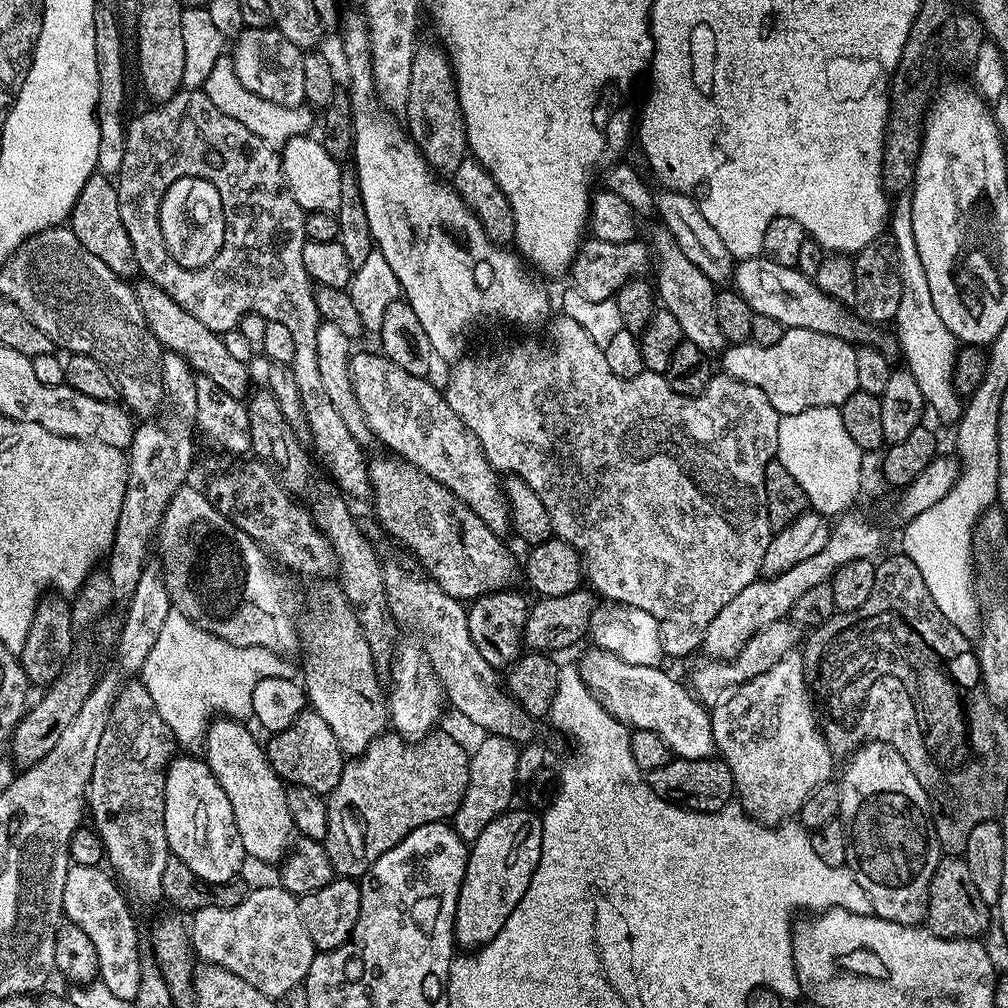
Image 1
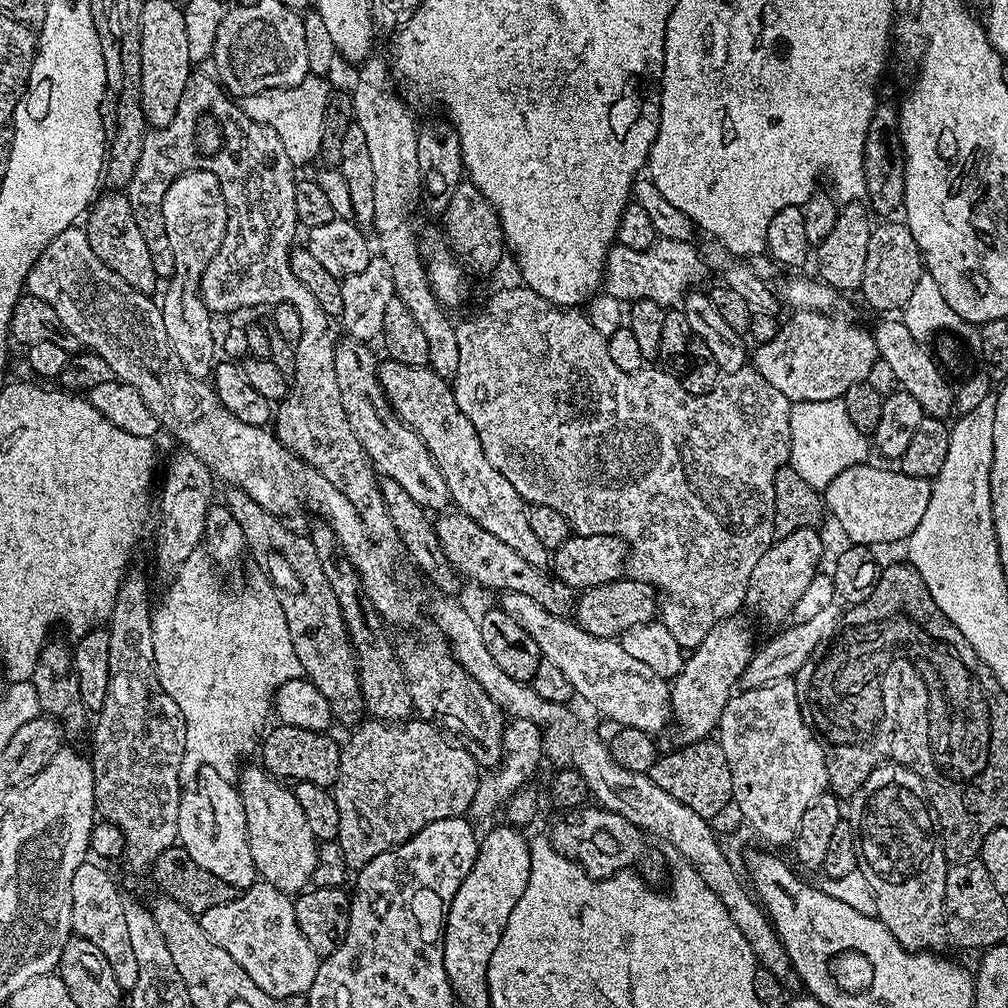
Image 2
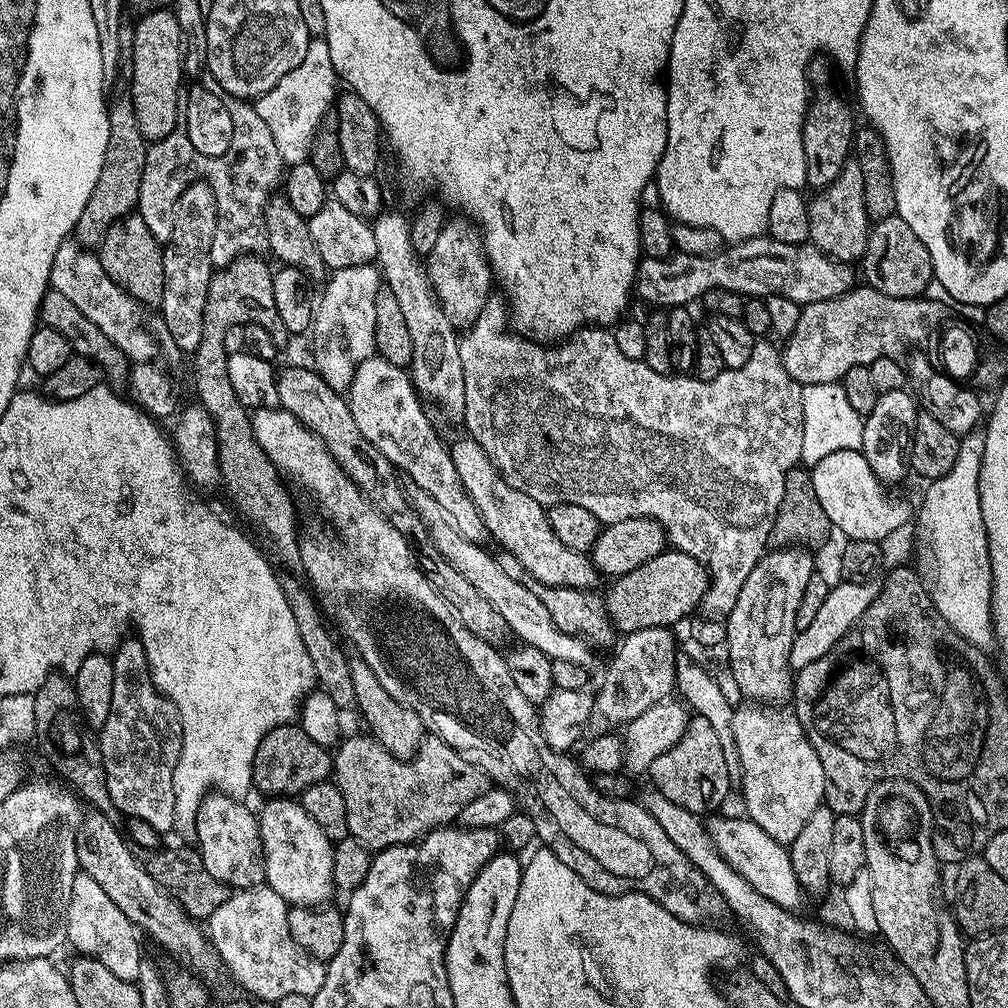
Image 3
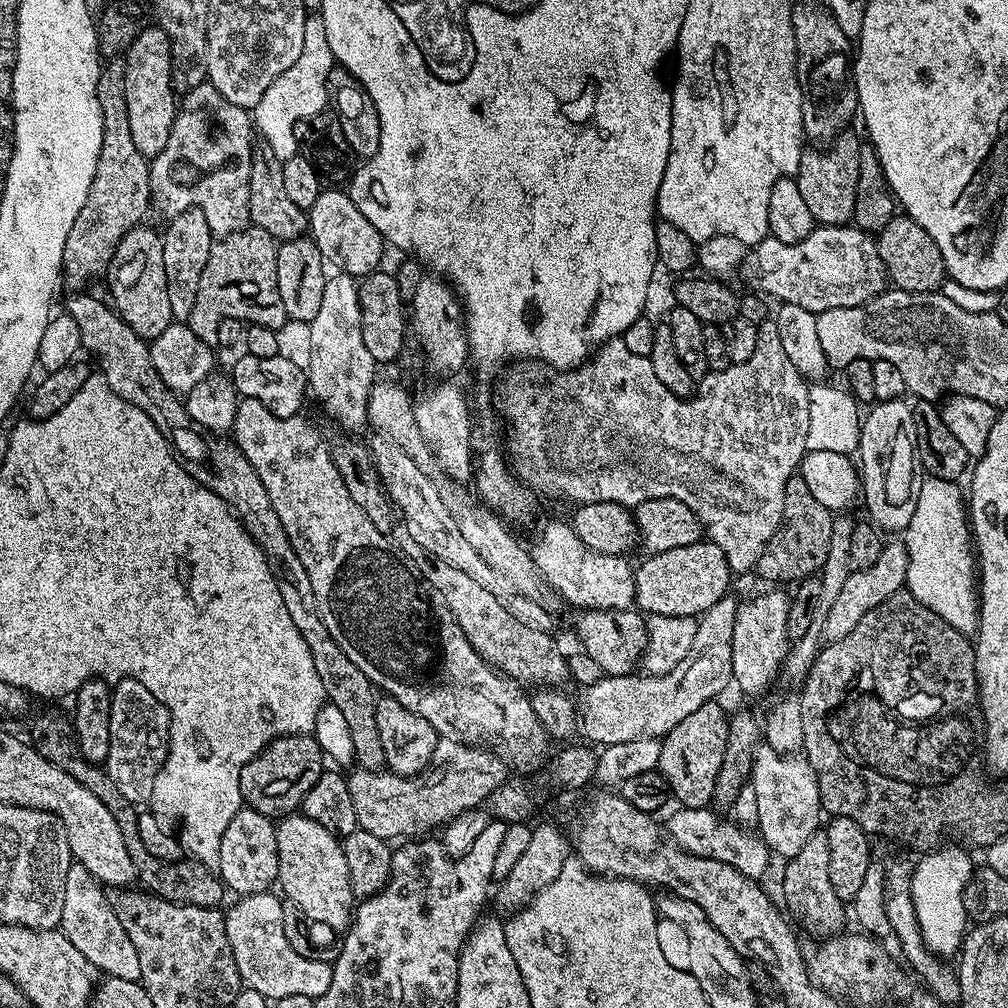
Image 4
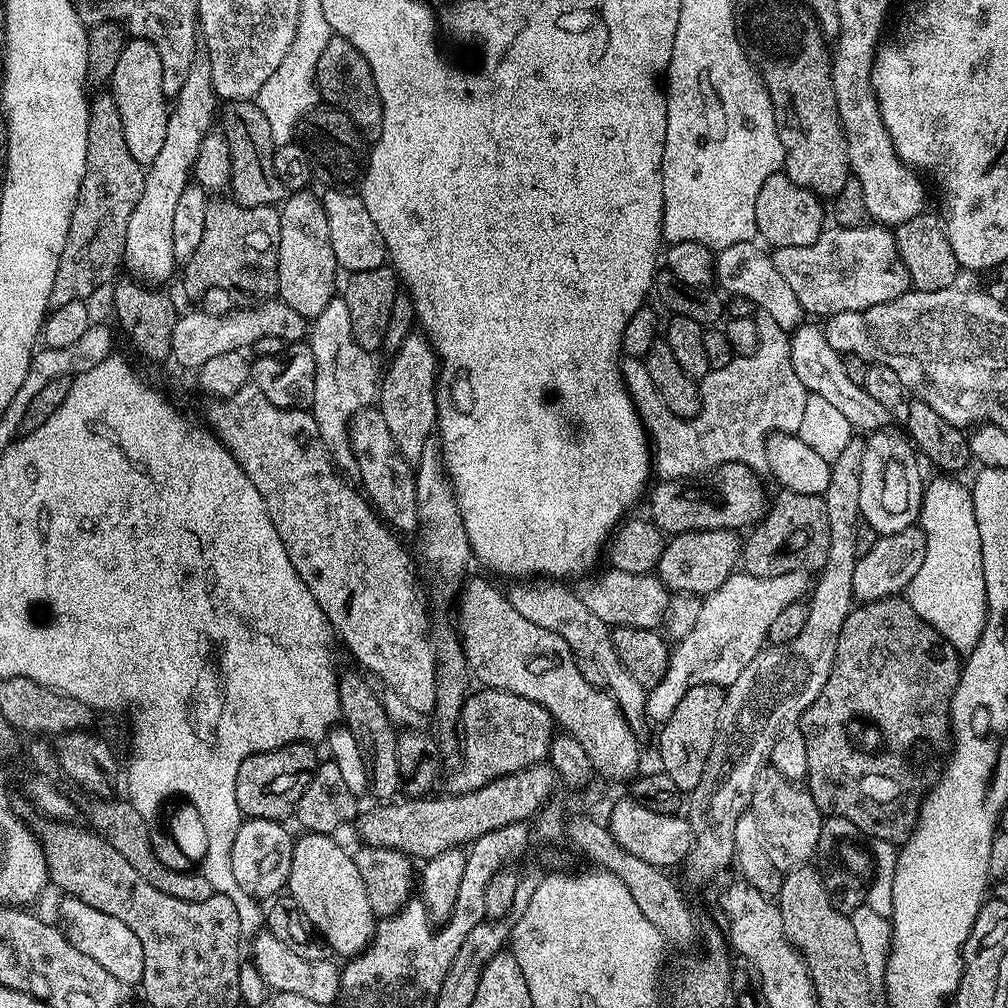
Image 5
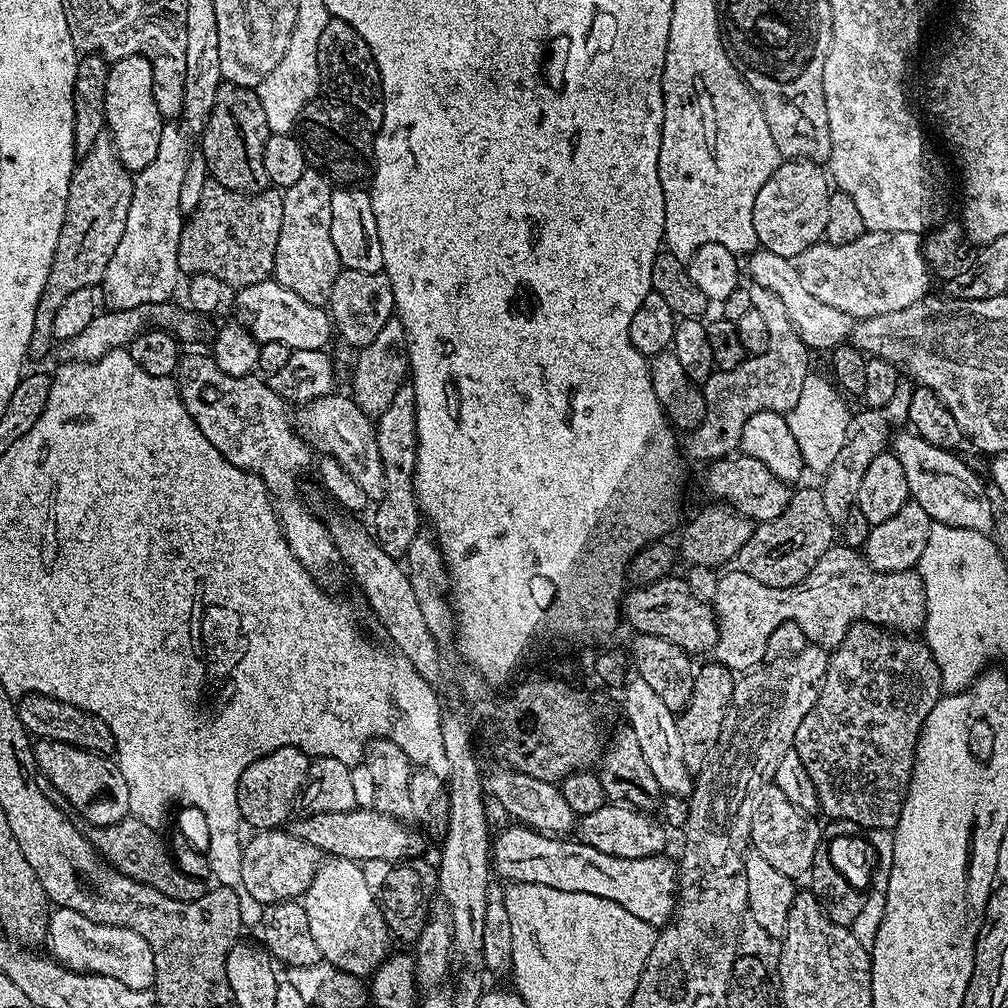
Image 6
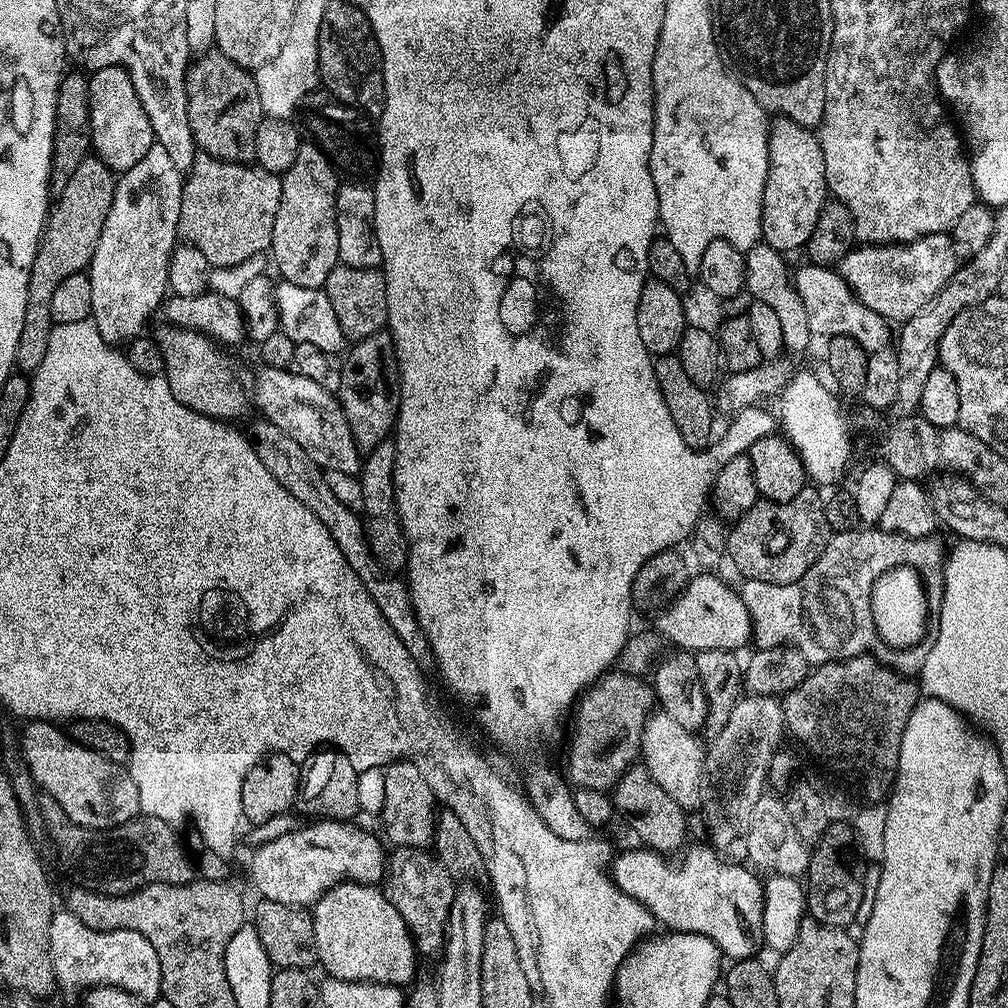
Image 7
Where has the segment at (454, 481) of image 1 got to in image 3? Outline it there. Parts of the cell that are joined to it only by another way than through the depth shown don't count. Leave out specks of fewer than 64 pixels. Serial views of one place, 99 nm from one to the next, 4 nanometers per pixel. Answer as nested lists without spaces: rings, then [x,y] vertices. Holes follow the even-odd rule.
[[[467,434],[461,436],[461,440],[451,441],[450,444],[454,470],[458,472],[470,502],[474,502],[478,514],[482,514],[489,537],[493,541],[496,539],[503,551],[514,554],[525,570],[546,586],[595,589],[598,581],[596,567],[585,553],[570,550],[570,546],[554,538],[545,505],[534,502],[534,498],[530,498],[530,494],[522,494],[522,490],[514,490],[514,486],[507,484],[496,473],[496,467],[490,458],[486,458],[482,446],[478,446],[478,442]]]

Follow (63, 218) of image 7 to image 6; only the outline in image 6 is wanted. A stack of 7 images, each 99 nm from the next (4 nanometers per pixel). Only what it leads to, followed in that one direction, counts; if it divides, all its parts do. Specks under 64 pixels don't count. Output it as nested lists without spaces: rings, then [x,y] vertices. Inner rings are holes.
[[[101,134],[95,138],[90,150],[86,150],[86,154],[77,159],[76,166],[72,169],[66,198],[66,214],[62,222],[62,230],[58,234],[58,246],[54,250],[54,262],[50,266],[50,274],[46,278],[42,298],[38,298],[38,310],[34,314],[34,330],[30,334],[28,347],[28,355],[33,361],[40,360],[48,351],[50,353],[53,351],[54,314],[58,306],[62,306],[62,301],[70,294],[74,294],[74,290],[95,289],[103,281],[106,266],[110,258],[114,258],[114,250],[118,250],[118,242],[122,242],[122,230],[126,230],[126,214],[130,210],[133,179],[133,173],[129,172],[126,165],[116,157],[116,147],[111,136],[107,134]]]

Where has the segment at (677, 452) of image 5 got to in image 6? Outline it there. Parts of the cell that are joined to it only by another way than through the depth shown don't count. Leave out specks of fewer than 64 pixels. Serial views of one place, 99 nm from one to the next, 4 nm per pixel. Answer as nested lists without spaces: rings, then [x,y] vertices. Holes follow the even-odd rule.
[[[752,284],[748,288],[753,308],[762,314],[762,322],[766,322],[768,345],[762,354],[749,355],[732,372],[713,371],[710,379],[704,381],[702,387],[706,398],[706,418],[694,430],[683,437],[682,448],[696,460],[711,462],[721,456],[735,453],[740,446],[742,430],[746,422],[759,412],[778,412],[786,414],[798,402],[802,394],[802,382],[810,374],[808,356],[810,349],[804,345],[798,330],[794,330],[794,322],[790,322],[790,314],[786,314],[786,306],[778,294],[766,290],[762,286]]]

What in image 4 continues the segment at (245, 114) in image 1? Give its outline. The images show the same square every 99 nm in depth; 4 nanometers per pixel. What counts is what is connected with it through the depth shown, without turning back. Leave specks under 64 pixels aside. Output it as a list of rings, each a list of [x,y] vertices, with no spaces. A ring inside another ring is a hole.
[[[309,14],[306,18],[306,42],[302,46],[302,54],[298,54],[290,70],[278,74],[278,78],[270,82],[266,94],[262,94],[254,109],[255,131],[264,135],[261,136],[263,143],[274,150],[279,160],[285,161],[298,154],[297,129],[329,107],[328,79],[333,67],[330,41],[326,38],[326,22],[319,14]]]

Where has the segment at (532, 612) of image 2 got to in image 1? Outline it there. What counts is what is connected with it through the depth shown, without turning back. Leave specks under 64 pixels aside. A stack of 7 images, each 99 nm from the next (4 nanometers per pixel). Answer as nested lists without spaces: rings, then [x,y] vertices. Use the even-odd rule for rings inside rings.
[[[592,646],[585,654],[584,661],[578,664],[586,686],[598,698],[598,702],[614,718],[628,725],[629,729],[650,730],[656,732],[662,742],[671,750],[673,757],[681,760],[707,760],[716,752],[716,743],[712,733],[712,718],[709,709],[701,704],[699,699],[687,687],[684,688],[668,672],[663,672],[663,667],[651,668],[650,666],[636,666],[624,662],[612,653]]]

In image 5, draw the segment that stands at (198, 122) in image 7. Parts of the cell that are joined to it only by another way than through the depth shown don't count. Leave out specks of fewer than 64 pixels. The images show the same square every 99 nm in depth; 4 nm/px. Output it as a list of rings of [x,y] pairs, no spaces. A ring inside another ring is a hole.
[[[229,100],[222,108],[224,140],[228,143],[228,156],[232,159],[230,171],[230,196],[247,208],[276,206],[285,199],[286,189],[274,172],[274,154],[277,145],[272,142],[270,122],[257,104],[250,100]]]

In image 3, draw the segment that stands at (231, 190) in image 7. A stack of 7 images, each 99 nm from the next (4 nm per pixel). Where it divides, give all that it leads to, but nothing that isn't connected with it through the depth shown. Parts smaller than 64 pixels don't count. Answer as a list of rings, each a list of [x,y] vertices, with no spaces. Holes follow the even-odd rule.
[[[256,254],[242,255],[213,275],[202,318],[202,340],[199,348],[192,354],[194,384],[198,394],[197,401],[213,420],[222,488],[228,491],[233,506],[268,539],[267,551],[273,557],[276,555],[282,563],[296,566],[300,562],[301,541],[301,537],[296,536],[296,516],[292,513],[292,504],[288,501],[287,494],[276,482],[276,467],[270,462],[270,458],[266,458],[254,438],[249,409],[244,407],[231,385],[229,352],[225,350],[225,334],[231,324],[243,326],[252,323],[263,326],[271,336],[276,336],[274,342],[280,350],[284,350],[291,339],[292,333],[286,330],[275,305],[273,269],[268,269],[258,257]]]

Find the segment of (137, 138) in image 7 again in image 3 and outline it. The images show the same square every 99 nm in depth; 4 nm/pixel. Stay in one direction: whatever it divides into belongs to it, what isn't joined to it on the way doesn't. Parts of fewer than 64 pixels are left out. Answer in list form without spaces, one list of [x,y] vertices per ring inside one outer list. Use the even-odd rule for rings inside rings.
[[[157,8],[155,12],[145,12],[139,17],[136,28],[131,29],[134,46],[134,74],[132,81],[132,101],[134,114],[138,118],[138,130],[145,141],[155,142],[166,138],[176,125],[178,110],[182,107],[180,76],[182,77],[182,33],[175,11]]]

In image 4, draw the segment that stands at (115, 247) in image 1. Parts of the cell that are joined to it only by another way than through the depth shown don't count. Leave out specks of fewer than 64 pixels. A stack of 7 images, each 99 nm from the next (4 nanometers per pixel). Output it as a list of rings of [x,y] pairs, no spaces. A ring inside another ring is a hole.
[[[144,227],[132,228],[124,235],[122,242],[118,242],[118,250],[114,250],[112,266],[106,273],[106,281],[108,280],[108,288],[112,291],[111,307],[126,322],[126,326],[130,326],[130,330],[134,330],[134,334],[138,334],[143,340],[150,342],[154,338],[158,338],[158,334],[162,334],[162,330],[166,330],[166,326],[174,323],[174,317],[170,310],[170,290],[166,290],[166,266],[162,262],[164,237],[159,231],[155,232],[152,228]]]

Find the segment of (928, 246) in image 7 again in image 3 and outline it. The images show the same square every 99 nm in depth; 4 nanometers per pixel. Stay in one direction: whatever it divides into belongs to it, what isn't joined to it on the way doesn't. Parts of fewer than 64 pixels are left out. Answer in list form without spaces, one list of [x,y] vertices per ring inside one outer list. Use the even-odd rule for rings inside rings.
[[[769,236],[756,237],[754,239],[741,240],[710,255],[686,255],[673,253],[665,259],[643,257],[637,265],[636,283],[634,285],[637,297],[660,308],[673,308],[691,305],[690,302],[703,299],[710,289],[726,289],[732,293],[738,293],[745,298],[767,298],[771,295],[782,296],[792,302],[798,302],[802,306],[814,302],[828,301],[838,297],[853,287],[853,269],[847,264],[841,264],[833,260],[811,243],[790,244],[778,242]]]

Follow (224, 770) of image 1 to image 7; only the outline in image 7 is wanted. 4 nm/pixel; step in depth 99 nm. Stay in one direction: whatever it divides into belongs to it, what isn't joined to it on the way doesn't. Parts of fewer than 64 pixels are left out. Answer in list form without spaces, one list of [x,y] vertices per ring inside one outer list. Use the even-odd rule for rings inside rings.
[[[351,882],[336,884],[329,892],[321,894],[311,909],[310,915],[316,935],[316,958],[319,967],[324,967],[323,971],[327,975],[343,980],[369,980],[379,984],[401,986],[417,979],[416,943],[412,941],[412,935],[408,932],[406,922],[402,922],[402,914],[398,914],[398,910],[394,910],[394,906],[390,906],[390,902],[384,897],[384,893],[379,887]]]

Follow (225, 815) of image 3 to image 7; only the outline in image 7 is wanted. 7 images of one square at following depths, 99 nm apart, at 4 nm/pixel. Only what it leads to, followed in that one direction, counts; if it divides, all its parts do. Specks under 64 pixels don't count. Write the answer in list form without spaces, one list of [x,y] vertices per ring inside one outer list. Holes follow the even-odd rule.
[[[326,820],[310,822],[306,828],[298,826],[290,834],[282,834],[282,838],[274,838],[274,842],[266,842],[255,849],[252,856],[252,884],[260,891],[259,895],[270,902],[282,902],[293,906],[312,906],[319,900],[323,892],[329,892],[334,885],[351,882],[353,884],[379,885],[386,871],[386,851],[380,845],[379,835],[371,836],[363,832],[352,822]]]

